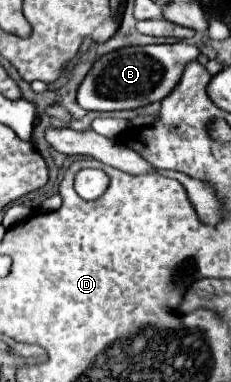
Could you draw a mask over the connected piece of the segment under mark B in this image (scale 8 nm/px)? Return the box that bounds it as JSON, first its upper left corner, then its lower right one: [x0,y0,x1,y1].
[77,42,199,110]

